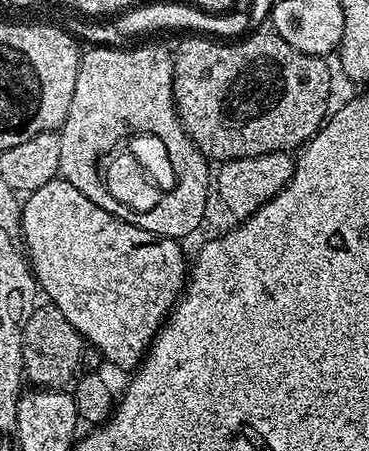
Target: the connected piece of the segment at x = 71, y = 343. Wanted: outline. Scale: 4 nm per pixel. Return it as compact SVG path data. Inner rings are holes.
M50 303L36 304L33 315L29 315L29 323L25 323L23 340L23 371L32 386L66 390L76 376L75 368L83 357L83 349L82 335L69 319L65 319L65 315L61 315L58 307Z

